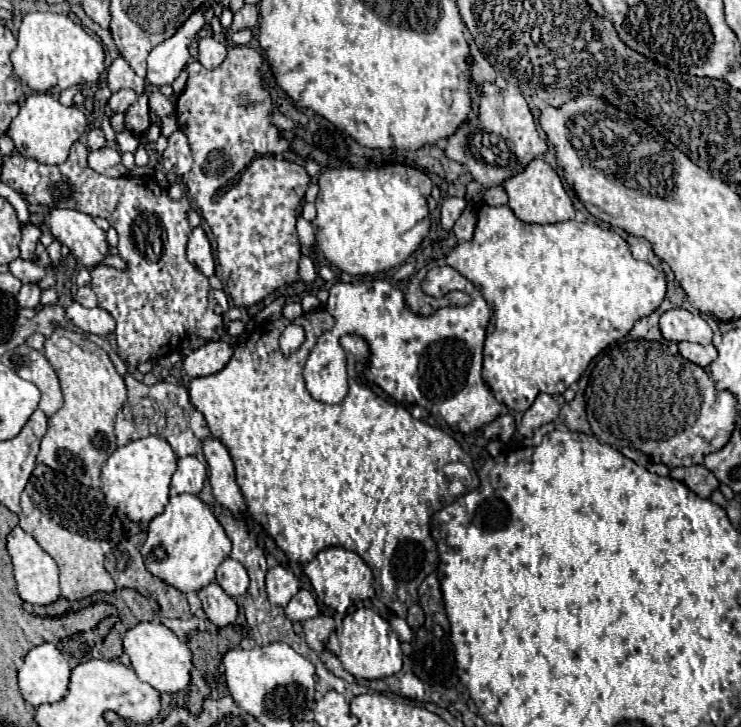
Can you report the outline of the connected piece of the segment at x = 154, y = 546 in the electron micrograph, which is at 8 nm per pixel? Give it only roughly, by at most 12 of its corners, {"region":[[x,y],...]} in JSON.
{"region":[[198,495],[170,497],[140,551],[182,593],[248,589]]}

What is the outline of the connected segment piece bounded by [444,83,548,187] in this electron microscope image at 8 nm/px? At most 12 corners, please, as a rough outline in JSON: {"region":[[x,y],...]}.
{"region":[[482,83],[444,155],[496,187],[546,153],[526,99]]}

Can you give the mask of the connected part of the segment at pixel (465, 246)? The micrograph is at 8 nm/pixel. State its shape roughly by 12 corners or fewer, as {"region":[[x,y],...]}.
{"region":[[480,207],[438,261],[492,309],[482,379],[562,395],[666,293],[610,229]]}

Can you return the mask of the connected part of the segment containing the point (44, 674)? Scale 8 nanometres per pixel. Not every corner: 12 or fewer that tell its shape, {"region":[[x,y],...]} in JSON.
{"region":[[52,643],[28,651],[22,697],[38,707],[68,693],[70,665]]}

